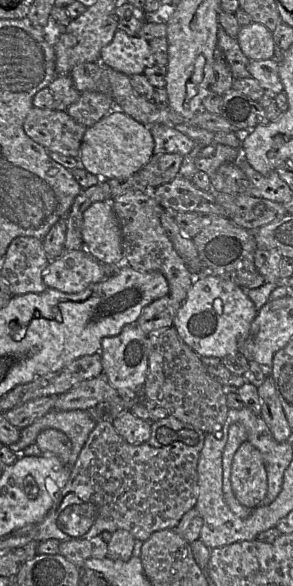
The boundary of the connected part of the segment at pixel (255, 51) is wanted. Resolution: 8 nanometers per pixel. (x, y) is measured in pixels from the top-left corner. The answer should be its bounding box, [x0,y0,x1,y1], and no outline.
[236,22,276,61]

